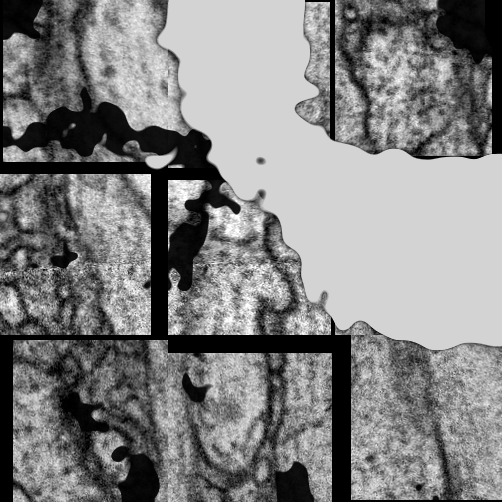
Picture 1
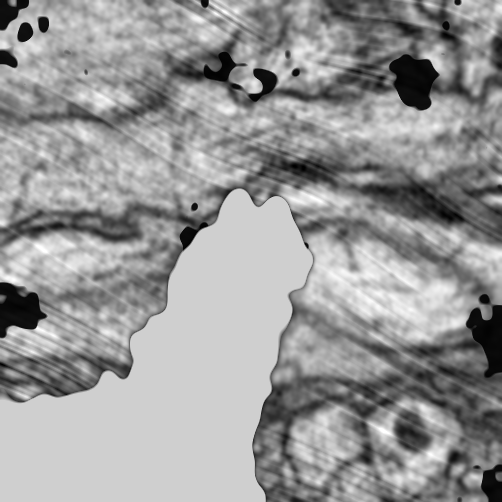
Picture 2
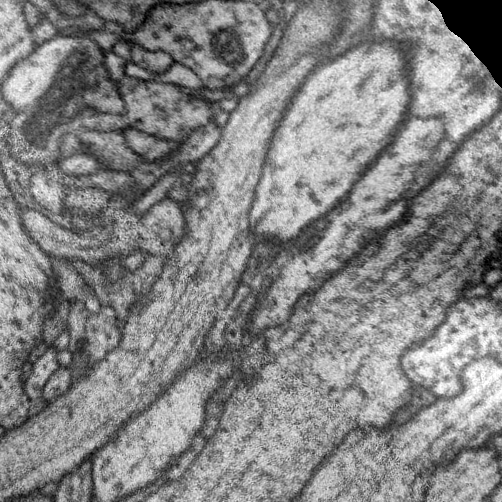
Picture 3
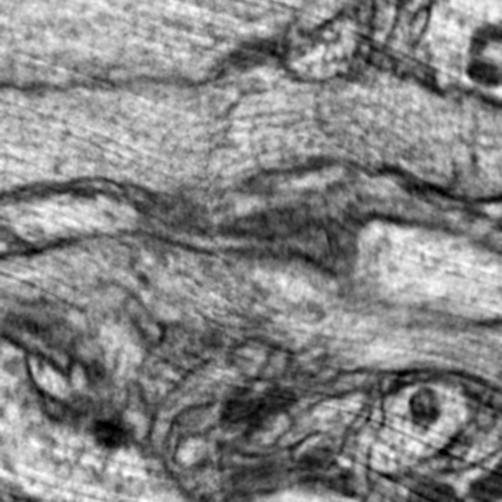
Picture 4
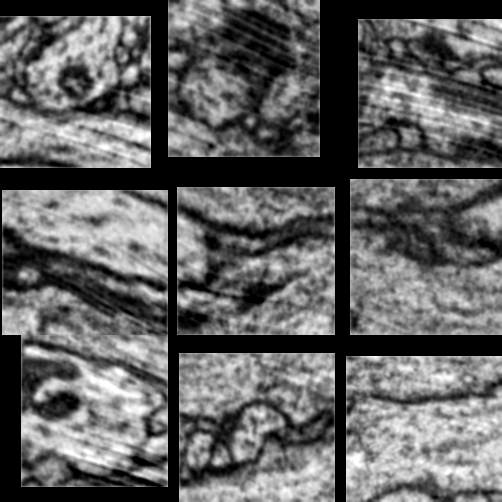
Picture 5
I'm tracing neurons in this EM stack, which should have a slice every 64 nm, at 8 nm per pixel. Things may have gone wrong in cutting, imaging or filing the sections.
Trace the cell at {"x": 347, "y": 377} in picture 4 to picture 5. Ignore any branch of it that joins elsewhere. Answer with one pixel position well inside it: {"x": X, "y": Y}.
{"x": 141, "y": 99}

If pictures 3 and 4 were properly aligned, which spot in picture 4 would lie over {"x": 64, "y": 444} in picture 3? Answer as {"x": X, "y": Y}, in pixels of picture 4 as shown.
{"x": 18, "y": 276}

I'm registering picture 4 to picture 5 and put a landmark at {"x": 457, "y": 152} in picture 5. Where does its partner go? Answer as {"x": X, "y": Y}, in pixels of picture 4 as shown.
{"x": 108, "y": 287}

